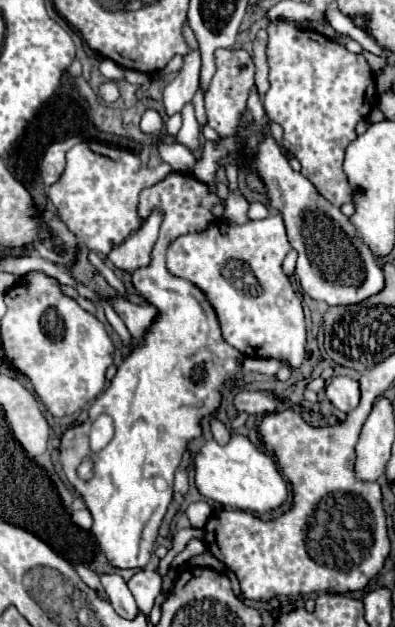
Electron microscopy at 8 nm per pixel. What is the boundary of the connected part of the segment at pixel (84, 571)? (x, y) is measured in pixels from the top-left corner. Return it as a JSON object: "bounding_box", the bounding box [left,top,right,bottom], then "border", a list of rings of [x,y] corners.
{"bounding_box":[76,564,106,598],"border":[[[78,564],[78,566],[76,566],[76,570],[78,570],[78,574],[84,578],[84,582],[88,582],[88,586],[92,586],[92,588],[96,588],[96,590],[98,590],[100,598],[106,598],[104,590],[102,590],[102,586],[100,586],[100,578],[98,578],[98,574],[96,574],[92,568]]]}

